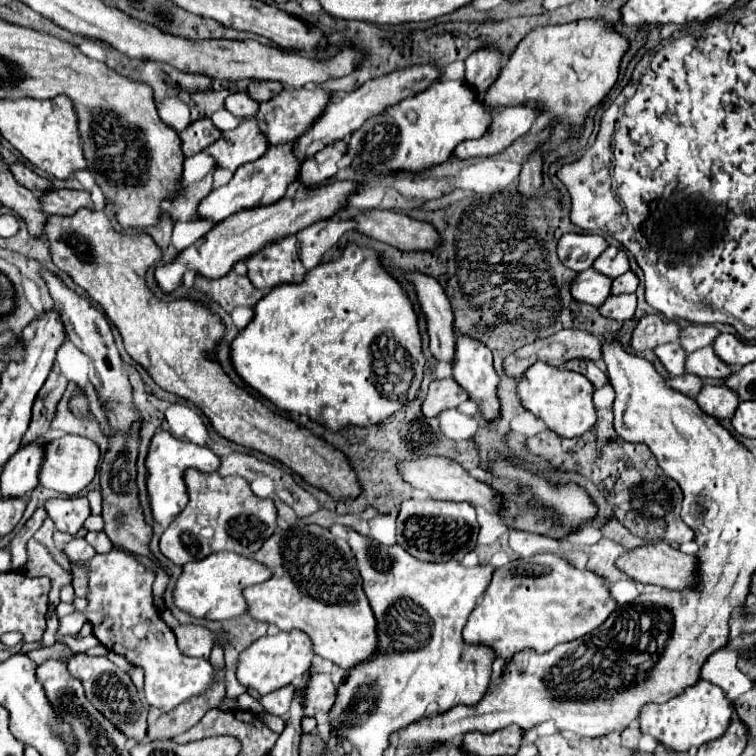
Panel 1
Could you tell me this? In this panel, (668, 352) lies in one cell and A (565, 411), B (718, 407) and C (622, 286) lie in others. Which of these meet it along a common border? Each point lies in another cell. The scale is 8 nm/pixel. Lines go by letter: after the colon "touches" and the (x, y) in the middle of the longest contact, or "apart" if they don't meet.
A: apart
B: apart
C: apart

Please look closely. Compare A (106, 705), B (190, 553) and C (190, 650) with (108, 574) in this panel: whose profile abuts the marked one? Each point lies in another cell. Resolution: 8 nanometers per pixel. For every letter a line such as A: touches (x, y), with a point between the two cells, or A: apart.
A: touches (145, 702)
B: apart
C: touches (185, 654)

